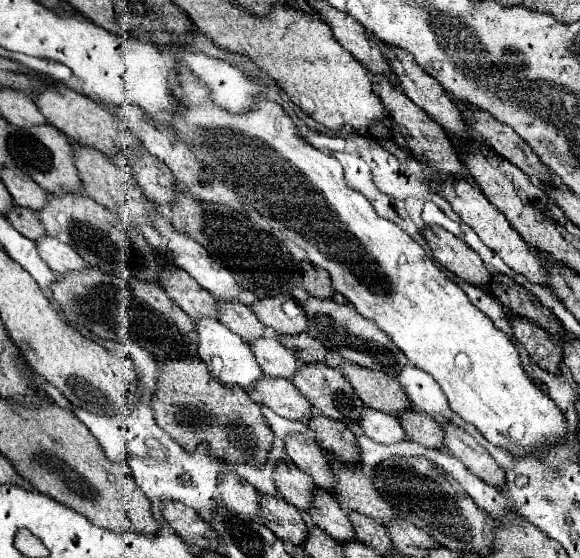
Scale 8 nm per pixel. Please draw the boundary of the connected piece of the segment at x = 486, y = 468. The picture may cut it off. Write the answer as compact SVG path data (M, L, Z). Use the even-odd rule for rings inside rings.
M448 424L444 426L444 442L448 452L458 460L462 460L470 472L478 474L480 480L496 488L504 488L506 476L502 468L468 432L464 432L462 428L456 428L454 424Z

